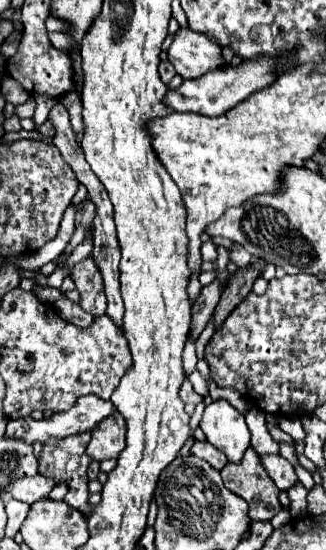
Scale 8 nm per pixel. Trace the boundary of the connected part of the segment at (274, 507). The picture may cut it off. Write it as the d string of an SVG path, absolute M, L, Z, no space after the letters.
M249 447L239 463L227 463L221 469L225 487L249 503L251 521L267 521L281 509L279 489L267 475L259 453Z

